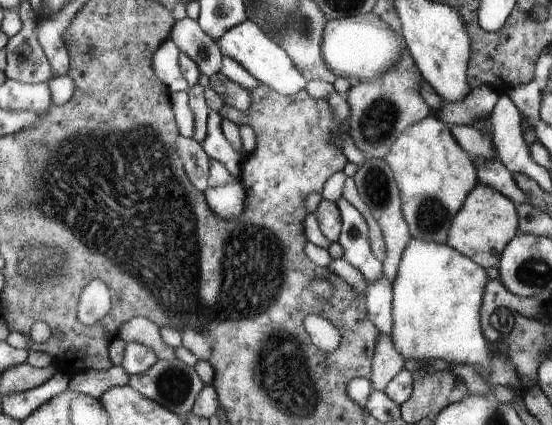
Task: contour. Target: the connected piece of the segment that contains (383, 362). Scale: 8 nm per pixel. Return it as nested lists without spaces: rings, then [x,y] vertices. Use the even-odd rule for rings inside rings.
[[[380,332],[380,340],[377,342],[375,360],[372,362],[372,377],[368,378],[372,384],[372,390],[384,390],[389,380],[405,366],[405,358],[401,356],[392,338]]]

